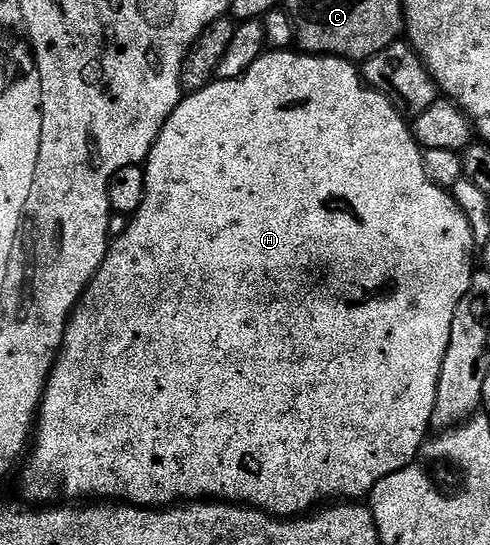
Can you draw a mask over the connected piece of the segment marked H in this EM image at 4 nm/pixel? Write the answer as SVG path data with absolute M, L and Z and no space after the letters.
M268 49L268 50L265 50L265 52L264 52L264 55L263 55L263 56L262 56L262 57L258 57L258 61L254 61L254 65L250 65L250 69L246 69L246 73L245 73L245 74L244 74L244 75L243 75L243 76L242 76L242 77L238 77L238 78L237 78L237 79L222 79L222 80L219 80L219 81L214 81L214 82L213 82L213 83L211 83L211 84L210 84L210 86L209 86L209 87L204 87L204 88L202 88L202 90L200 90L200 91L193 91L193 92L191 92L191 93L188 93L188 94L185 94L185 95L184 95L184 96L183 96L183 98L181 98L181 101L180 101L180 104L178 104L178 106L176 106L176 108L175 108L175 109L174 109L174 113L170 113L170 117L169 117L169 118L168 118L168 120L167 120L167 121L166 121L166 125L165 125L165 126L164 126L164 127L163 127L163 128L162 128L162 130L161 130L161 131L160 131L160 132L159 132L159 133L158 133L158 137L157 137L157 138L156 138L156 140L155 140L155 141L154 141L154 145L153 145L153 146L152 146L152 148L151 148L151 149L150 149L150 153L149 153L149 154L148 154L148 158L147 158L147 160L146 160L146 162L145 162L145 163L144 163L144 164L143 164L143 168L144 168L144 176L145 176L145 177L146 177L146 197L145 197L145 198L144 198L144 200L143 200L143 201L142 201L142 205L141 205L141 206L140 206L140 207L139 207L139 209L138 209L138 210L136 210L136 213L135 213L135 215L133 215L133 216L131 216L131 218L129 218L129 219L128 219L128 220L127 220L127 223L128 223L128 228L126 228L126 229L125 229L125 231L124 231L124 232L122 232L122 233L121 233L121 235L120 235L120 236L118 236L118 237L117 237L117 239L116 239L116 236L115 236L115 238L113 238L113 239L112 239L112 240L111 240L111 243L110 243L110 246L109 246L109 248L108 248L108 256L107 256L107 257L106 257L106 258L104 258L104 260L103 260L103 261L102 261L102 265L101 265L101 266L100 266L100 268L99 268L99 269L98 269L98 273L97 273L97 274L96 274L96 275L95 275L95 277L94 277L94 278L92 278L92 280L91 280L91 281L90 281L90 285L89 285L89 286L88 286L88 287L87 287L87 289L86 289L86 290L84 290L84 296L83 296L83 297L81 297L81 298L80 298L80 301L79 301L79 304L78 304L78 306L77 306L77 308L76 308L76 310L75 310L75 311L73 311L73 313L72 313L72 315L71 315L71 316L70 316L70 317L69 317L69 318L68 318L68 324L67 324L67 325L66 325L66 329L65 329L65 330L64 330L64 344L63 344L63 345L62 345L62 346L61 346L61 347L60 347L60 353L59 353L59 355L57 355L57 357L56 357L56 364L55 364L55 365L53 365L53 366L52 366L52 372L51 372L51 373L50 373L50 377L49 377L49 378L48 378L48 384L47 384L47 385L46 385L46 389L45 389L45 390L44 390L44 395L43 395L43 397L42 397L42 398L40 398L40 414L39 414L39 416L38 416L38 418L37 418L37 421L36 421L36 426L35 426L35 428L34 428L34 442L33 442L33 443L32 443L32 444L31 444L31 447L30 447L30 454L29 454L29 455L28 455L28 456L27 456L27 459L26 459L26 464L27 464L27 463L28 463L28 468L26 468L26 469L25 469L25 471L24 471L24 472L22 472L22 473L21 473L21 475L20 475L20 487L21 487L21 489L22 489L22 490L24 490L24 495L25 495L25 497L26 497L26 498L28 498L28 499L29 499L29 500L28 500L28 499L25 499L25 500L27 500L27 502L28 502L28 503L29 503L29 504L32 504L32 505L56 505L56 504L59 504L59 503L60 503L60 502L61 502L61 501L123 501L123 502L124 502L124 503L125 503L125 504L128 504L128 505L131 505L131 506L134 506L134 507L147 507L147 508L149 508L149 509L164 509L164 508L167 508L167 507L168 507L168 506L169 506L169 505L176 505L176 504L179 504L179 503L180 503L180 502L181 502L181 501L200 501L200 500L203 500L203 499L205 499L205 500L208 500L208 501L223 501L223 502L225 502L225 503L235 503L235 504L237 504L237 505L247 505L247 506L250 506L250 507L255 507L255 508L256 508L256 510L258 510L258 511L265 511L265 513L266 513L266 514L268 514L268 515L274 515L274 516L277 516L277 517L300 517L300 516L303 516L303 515L304 515L304 514L305 514L305 513L308 513L308 512L311 512L311 511L312 511L312 510L313 510L313 509L316 509L316 508L319 508L319 507L320 507L320 506L321 506L321 505L324 505L324 504L327 504L327 503L328 503L328 502L329 502L329 501L360 501L360 500L363 500L363 498L362 498L362 497L363 497L363 495L364 495L364 498L365 498L365 497L368 497L368 496L371 496L371 493L372 493L372 490L373 490L373 489L374 489L374 485L378 485L378 481L382 481L382 477L386 477L386 476L387 476L387 475L389 475L389 474L390 474L390 473L398 473L398 469L402 469L402 468L403 468L403 467L410 467L410 466L413 466L413 464L415 464L415 463L416 463L416 462L417 462L417 459L416 459L416 454L417 454L417 455L418 455L418 456L419 456L419 455L420 455L420 454L421 454L421 451L422 451L422 448L423 448L423 446L424 446L424 444L425 444L425 442L426 442L426 440L427 440L427 439L428 439L428 438L429 438L429 435L428 435L428 431L429 431L429 432L430 432L430 428L431 428L431 427L432 427L432 414L433 414L433 413L434 413L434 409L435 409L435 408L436 408L436 394L437 394L437 393L438 393L438 377L439 377L439 376L440 376L440 374L441 374L441 373L442 373L442 361L443 361L443 360L444 360L444 358L445 358L445 357L446 357L446 349L447 349L447 348L448 348L448 346L449 346L449 345L450 345L450 329L451 329L451 328L452 328L452 326L453 326L453 325L454 325L454 313L455 313L455 312L456 312L456 310L457 310L457 309L458 309L458 301L462 301L462 297L466 297L466 289L470 289L470 281L471 281L471 280L472 280L472 277L473 277L473 274L474 274L474 266L473 266L473 267L472 267L472 259L473 259L473 263L474 263L474 244L473 244L473 239L472 239L472 231L471 231L471 225L470 225L470 221L468 221L468 220L467 220L467 217L466 217L466 214L464 214L464 212L463 212L463 211L462 211L462 209L460 209L460 208L459 208L459 206L458 206L458 205L457 205L457 204L456 204L456 203L455 203L455 201L454 201L454 199L453 199L453 198L452 198L452 196L451 196L451 194L449 194L449 192L447 192L447 191L443 191L443 190L442 190L442 189L441 189L441 188L440 188L440 187L439 187L439 186L438 186L438 185L434 185L434 181L430 181L430 177L426 177L426 165L425 165L425 164L424 164L424 151L423 151L423 150L422 150L422 148L421 148L421 146L420 146L420 144L419 144L419 143L417 143L417 141L416 141L416 137L415 137L415 135L413 135L413 134L412 134L412 128L411 128L411 126L410 126L410 123L409 123L409 120L408 120L408 119L407 119L407 118L405 118L405 116L403 116L403 115L401 115L401 114L400 114L400 111L399 111L399 109L397 109L397 108L396 108L396 106L394 106L394 105L393 105L393 103L391 103L391 101L389 101L389 99L387 99L387 98L386 98L386 96L385 96L385 95L383 95L383 94L382 94L382 93L378 93L378 92L377 92L377 91L375 91L375 90L374 90L374 88L372 88L372 87L369 87L369 86L368 86L368 84L367 84L367 83L365 83L365 81L364 81L364 76L363 76L363 74L362 74L362 71L361 71L361 68L360 68L360 67L359 67L359 66L357 66L357 64L356 64L356 63L355 63L355 62L352 62L352 61L349 61L349 60L347 60L347 59L337 59L337 58L336 58L336 56L334 56L334 55L310 55L310 54L307 54L307 53L301 53L301 52L300 52L300 51L299 51L299 50L296 50L296 49L289 49L289 50L287 50L287 51L273 51L273 50L271 50L271 49Z

